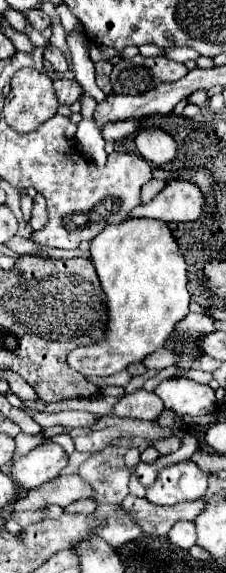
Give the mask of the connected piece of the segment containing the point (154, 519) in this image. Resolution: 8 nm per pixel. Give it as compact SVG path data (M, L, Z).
M127 495L123 499L125 511L139 523L143 533L153 533L153 535L167 535L169 529L179 521L195 521L197 515L205 509L205 501L185 501L169 507L153 505L147 499L139 499L133 495Z

